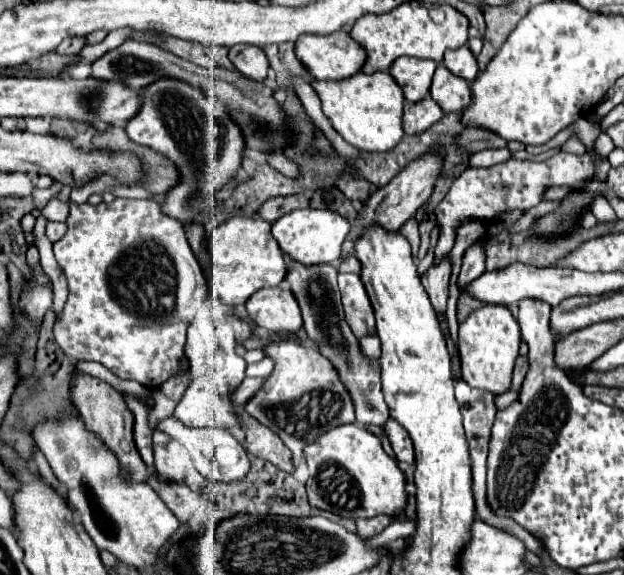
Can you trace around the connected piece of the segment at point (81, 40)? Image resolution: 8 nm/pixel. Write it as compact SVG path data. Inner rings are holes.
M85 36L65 38L65 42L61 42L61 46L57 48L57 52L59 54L77 54L83 46L85 46Z

